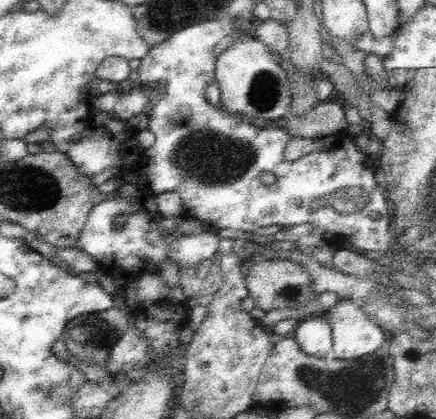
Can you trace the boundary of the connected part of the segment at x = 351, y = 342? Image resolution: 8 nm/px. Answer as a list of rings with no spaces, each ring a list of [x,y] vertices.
[[[338,298],[336,304],[322,315],[331,325],[333,351],[336,359],[356,359],[380,350],[389,340],[352,298]]]

